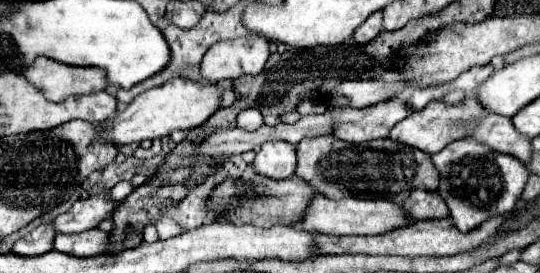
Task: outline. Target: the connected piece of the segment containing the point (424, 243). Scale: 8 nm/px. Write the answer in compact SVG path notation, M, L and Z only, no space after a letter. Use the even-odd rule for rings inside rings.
M517 209L509 215L503 217L493 217L491 221L485 221L481 227L477 227L471 233L461 233L449 217L439 219L439 221L419 221L419 223L411 223L405 225L401 229L395 229L391 233L383 233L379 237L331 237L331 235L317 235L317 241L321 245L323 251L327 253L363 253L363 255L392 255L405 257L419 256L451 256L463 251L473 251L479 245L483 245L491 233L495 233L505 219L513 217L517 213Z

